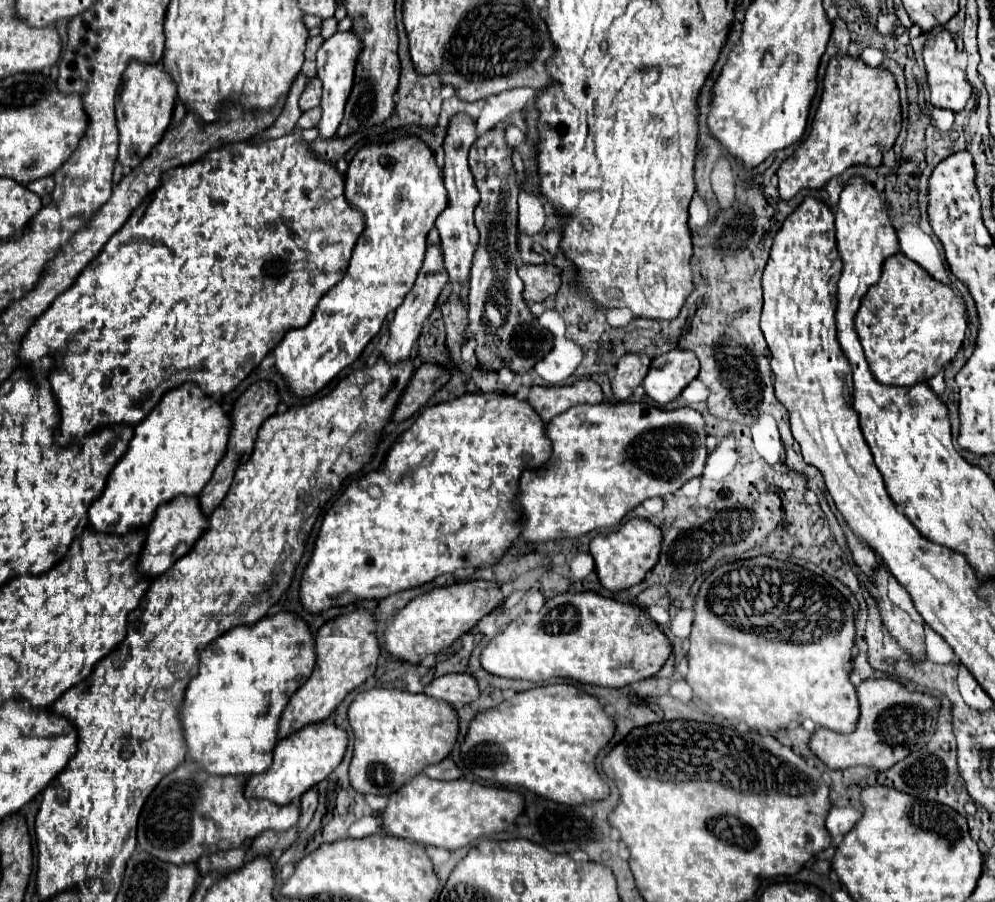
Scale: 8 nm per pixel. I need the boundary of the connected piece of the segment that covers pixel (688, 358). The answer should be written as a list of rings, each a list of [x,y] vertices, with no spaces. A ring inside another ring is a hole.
[[[672,349],[652,359],[652,367],[642,385],[654,403],[666,405],[676,399],[692,379],[696,379],[698,371],[700,363],[692,351]]]

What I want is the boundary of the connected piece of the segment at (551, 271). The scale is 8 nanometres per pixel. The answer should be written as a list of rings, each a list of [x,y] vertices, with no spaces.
[[[552,263],[544,265],[522,265],[518,269],[520,279],[524,281],[524,299],[528,303],[544,301],[546,297],[552,297],[560,289],[560,269]]]

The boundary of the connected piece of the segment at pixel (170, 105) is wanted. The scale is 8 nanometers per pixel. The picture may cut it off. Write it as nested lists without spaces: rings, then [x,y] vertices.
[[[130,61],[124,75],[122,75],[122,87],[120,97],[116,101],[116,123],[118,123],[118,143],[120,143],[120,155],[118,161],[124,167],[136,167],[162,139],[166,127],[172,121],[172,111],[176,103],[176,83],[174,79],[164,71],[164,63],[140,63]]]

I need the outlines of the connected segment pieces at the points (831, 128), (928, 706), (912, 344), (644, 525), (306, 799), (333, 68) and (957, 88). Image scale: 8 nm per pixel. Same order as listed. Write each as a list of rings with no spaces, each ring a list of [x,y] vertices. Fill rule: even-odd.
[[[834,55],[824,77],[824,91],[812,129],[798,145],[792,161],[778,169],[778,193],[792,199],[800,189],[822,189],[832,177],[838,177],[852,165],[878,167],[884,151],[892,147],[902,127],[902,111],[894,75],[884,67],[870,67],[860,57]]]
[[[866,679],[858,687],[860,697],[860,721],[854,733],[840,735],[830,729],[816,729],[810,741],[810,749],[830,769],[848,769],[866,765],[876,771],[892,767],[902,761],[910,751],[920,749],[934,733],[938,719],[938,697],[930,693],[908,691],[894,679]]]
[[[896,253],[884,261],[880,281],[862,299],[854,329],[874,379],[882,385],[910,387],[928,381],[956,357],[966,335],[966,319],[952,287],[938,283],[920,265]]]
[[[640,517],[626,521],[620,529],[612,533],[596,535],[590,543],[590,553],[594,555],[596,573],[602,587],[606,587],[608,591],[622,591],[630,589],[632,585],[638,585],[644,579],[644,575],[656,565],[660,555],[660,543],[662,543],[660,529],[648,519]]]
[[[312,787],[312,789],[308,789],[302,795],[302,819],[298,821],[298,829],[300,831],[304,831],[308,827],[314,811],[316,811],[316,807],[318,807],[318,789]]]
[[[350,29],[346,33],[334,33],[318,49],[318,79],[322,79],[322,85],[324,85],[322,103],[320,103],[320,107],[322,107],[322,119],[318,123],[320,139],[330,139],[338,131],[338,125],[340,125],[342,115],[344,115],[346,99],[348,99],[348,95],[352,91],[354,67],[356,67],[356,61],[358,61],[360,53],[362,53],[362,39],[354,33],[354,29]]]
[[[946,29],[926,41],[924,65],[928,71],[932,105],[962,111],[972,93],[972,85],[966,79],[966,73],[958,67],[956,43]]]

